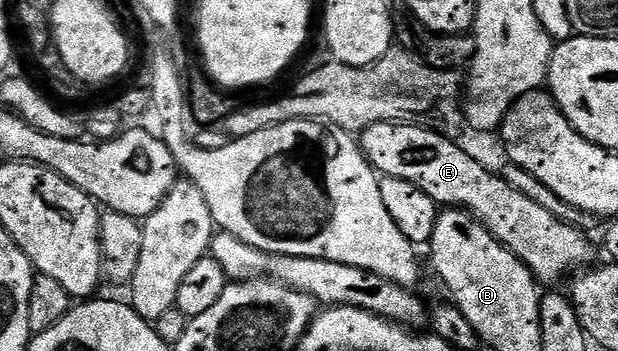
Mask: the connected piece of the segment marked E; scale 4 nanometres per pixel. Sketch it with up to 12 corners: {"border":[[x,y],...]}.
{"border":[[419,124],[358,143],[377,173],[471,212],[541,285],[593,263],[581,229]]}

